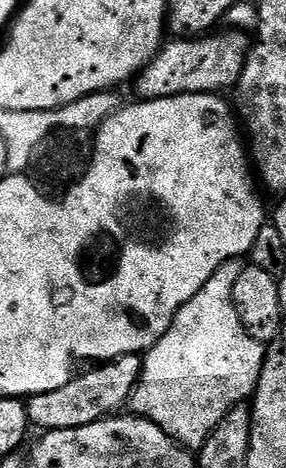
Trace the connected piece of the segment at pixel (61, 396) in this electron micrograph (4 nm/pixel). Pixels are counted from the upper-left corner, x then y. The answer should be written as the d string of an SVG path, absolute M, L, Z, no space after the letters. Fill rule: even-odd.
M140 355L121 356L100 366L93 366L90 372L74 375L67 386L59 386L59 390L47 390L43 394L28 397L25 409L29 415L29 423L34 429L41 428L45 432L55 430L71 430L79 426L87 426L96 420L106 419L130 403L137 383L141 381Z

